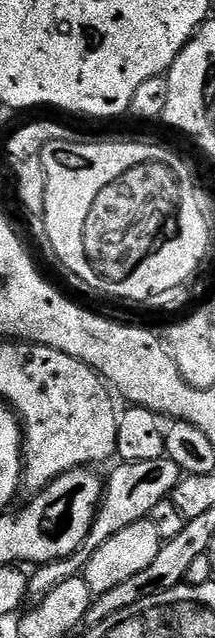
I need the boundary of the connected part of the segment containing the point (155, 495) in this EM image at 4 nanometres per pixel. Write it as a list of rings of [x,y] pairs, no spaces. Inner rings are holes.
[[[157,459],[156,461],[140,461],[139,463],[119,462],[118,468],[111,473],[110,479],[105,480],[102,505],[98,509],[98,516],[94,518],[92,529],[88,537],[66,559],[57,559],[54,563],[44,563],[33,568],[30,575],[29,598],[41,601],[46,595],[52,594],[64,581],[79,578],[86,570],[86,563],[108,541],[108,537],[116,537],[120,529],[128,529],[136,521],[150,516],[152,509],[160,505],[160,501],[173,496],[176,485],[181,481],[183,472],[171,459]]]

